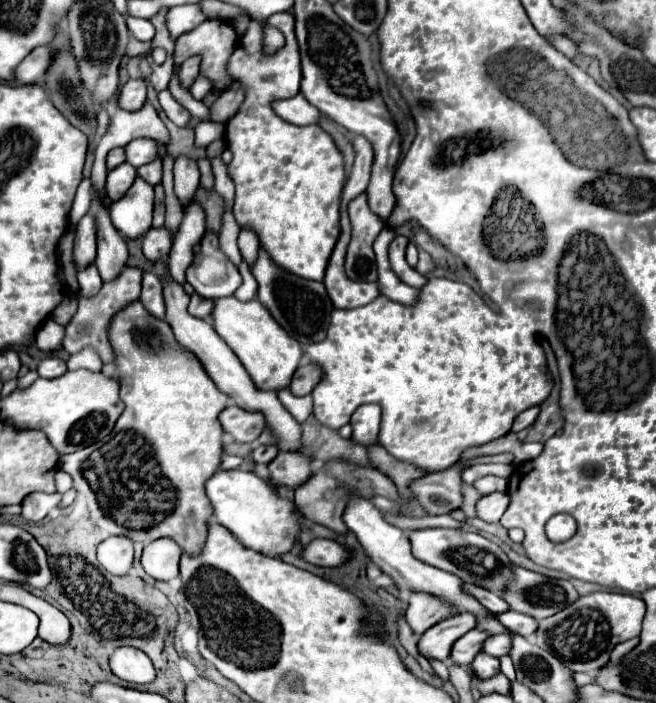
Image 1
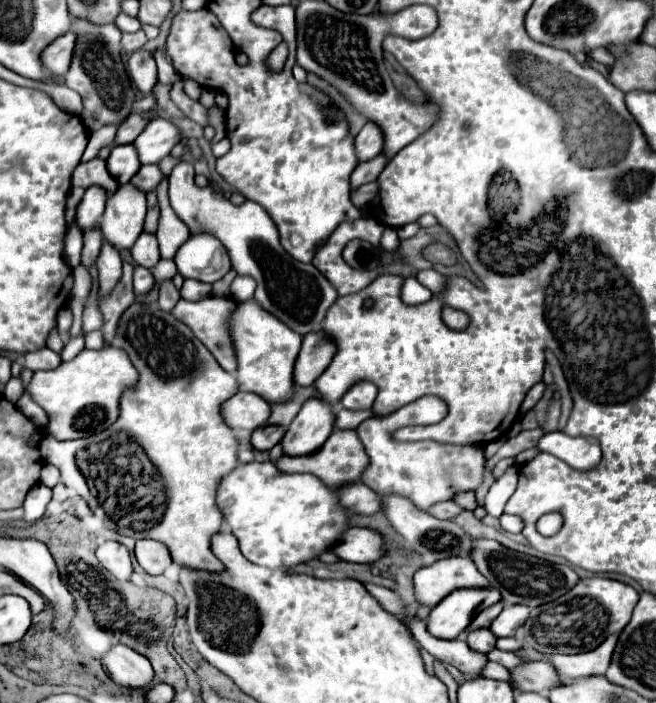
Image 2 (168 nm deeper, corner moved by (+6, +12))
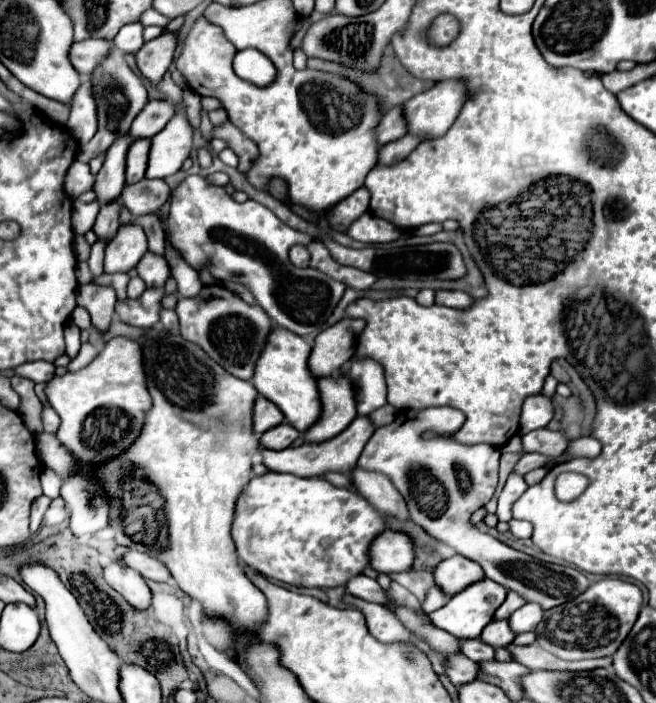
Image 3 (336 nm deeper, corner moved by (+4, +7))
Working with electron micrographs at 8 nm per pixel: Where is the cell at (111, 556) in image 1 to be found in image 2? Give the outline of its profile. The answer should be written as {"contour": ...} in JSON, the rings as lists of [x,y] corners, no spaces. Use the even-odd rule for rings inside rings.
{"contour":[[[104,542],[102,546],[98,546],[96,550],[96,558],[100,560],[100,564],[118,580],[130,580],[132,574],[132,562],[130,562],[130,554],[126,550],[126,546],[118,544],[118,542]]]}

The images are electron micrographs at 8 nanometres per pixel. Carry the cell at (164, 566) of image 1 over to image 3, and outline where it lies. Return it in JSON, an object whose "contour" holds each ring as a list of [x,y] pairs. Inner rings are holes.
{"contour":[[[130,551],[128,555],[124,555],[122,559],[128,567],[132,567],[134,571],[138,571],[142,577],[152,579],[152,581],[170,581],[170,571],[166,569],[166,565],[162,565],[162,561],[150,557],[148,553],[138,553],[138,551]]]}

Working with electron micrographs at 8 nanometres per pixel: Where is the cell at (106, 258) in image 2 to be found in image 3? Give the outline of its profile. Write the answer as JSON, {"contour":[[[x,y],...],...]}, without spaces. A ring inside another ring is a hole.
{"contour":[[[88,283],[78,289],[78,305],[88,309],[94,327],[98,327],[100,331],[106,331],[114,317],[116,293],[110,287],[104,287],[104,285],[91,287],[91,283]]]}

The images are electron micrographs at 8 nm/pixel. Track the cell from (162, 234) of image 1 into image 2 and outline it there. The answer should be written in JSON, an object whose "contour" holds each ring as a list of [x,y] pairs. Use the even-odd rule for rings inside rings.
{"contour":[[[142,232],[140,238],[136,240],[136,244],[132,246],[132,258],[138,266],[144,266],[148,270],[152,270],[156,266],[156,262],[160,260],[160,250],[158,250],[158,240],[154,234]]]}

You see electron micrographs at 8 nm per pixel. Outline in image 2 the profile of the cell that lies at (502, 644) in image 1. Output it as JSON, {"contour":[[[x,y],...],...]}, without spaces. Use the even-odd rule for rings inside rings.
{"contour":[[[514,604],[514,606],[506,606],[500,616],[492,622],[492,632],[500,638],[500,636],[514,636],[516,630],[524,624],[524,620],[528,620],[530,608],[524,604]]]}

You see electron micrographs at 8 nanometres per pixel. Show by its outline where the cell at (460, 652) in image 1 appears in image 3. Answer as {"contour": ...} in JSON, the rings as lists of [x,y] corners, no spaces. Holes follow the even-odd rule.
{"contour":[[[508,593],[506,601],[496,609],[496,613],[494,613],[492,619],[508,619],[508,617],[510,617],[516,609],[520,609],[524,603],[526,603],[526,601],[524,601],[520,595],[516,595],[516,593]]]}

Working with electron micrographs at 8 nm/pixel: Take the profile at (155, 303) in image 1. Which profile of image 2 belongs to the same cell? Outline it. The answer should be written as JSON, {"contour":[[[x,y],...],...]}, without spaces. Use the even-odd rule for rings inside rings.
{"contour":[[[134,266],[134,294],[136,296],[142,296],[142,294],[148,292],[148,288],[152,288],[154,280],[152,280],[150,274],[152,274],[150,270]]]}

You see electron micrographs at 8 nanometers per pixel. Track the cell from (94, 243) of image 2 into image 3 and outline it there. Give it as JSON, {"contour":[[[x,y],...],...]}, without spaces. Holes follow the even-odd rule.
{"contour":[[[112,201],[112,203],[106,203],[106,205],[100,207],[100,213],[98,213],[94,229],[92,229],[100,241],[114,239],[118,227],[120,227],[118,211],[120,211],[120,203],[118,201]]]}

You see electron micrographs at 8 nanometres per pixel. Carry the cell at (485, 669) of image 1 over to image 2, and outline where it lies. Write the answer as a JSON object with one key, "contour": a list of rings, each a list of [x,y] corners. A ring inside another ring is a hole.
{"contour":[[[478,628],[478,630],[468,632],[466,642],[468,642],[468,646],[472,646],[472,650],[488,654],[496,646],[496,636],[492,634],[490,628]]]}

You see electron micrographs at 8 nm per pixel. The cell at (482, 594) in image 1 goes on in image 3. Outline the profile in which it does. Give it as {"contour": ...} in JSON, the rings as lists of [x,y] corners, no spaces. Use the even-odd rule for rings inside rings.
{"contour":[[[462,555],[444,559],[434,569],[434,583],[436,583],[436,587],[440,587],[440,591],[446,597],[456,595],[462,589],[466,589],[468,585],[482,581],[482,579],[484,579],[482,567]]]}

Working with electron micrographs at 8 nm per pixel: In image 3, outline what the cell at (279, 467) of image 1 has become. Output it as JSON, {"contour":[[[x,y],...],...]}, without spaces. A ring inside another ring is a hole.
{"contour":[[[326,377],[326,379],[320,379],[318,381],[318,391],[320,391],[322,411],[320,411],[318,421],[312,427],[308,427],[308,431],[304,431],[304,441],[306,443],[322,443],[322,441],[332,439],[334,435],[342,433],[352,423],[352,419],[356,417],[354,393],[352,393],[352,387],[350,387],[346,377]]]}

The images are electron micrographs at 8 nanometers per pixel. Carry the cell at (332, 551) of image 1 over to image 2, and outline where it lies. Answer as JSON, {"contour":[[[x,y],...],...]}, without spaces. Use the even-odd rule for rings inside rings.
{"contour":[[[348,528],[342,534],[340,544],[334,546],[334,554],[346,562],[372,564],[384,556],[384,538],[372,528]]]}

